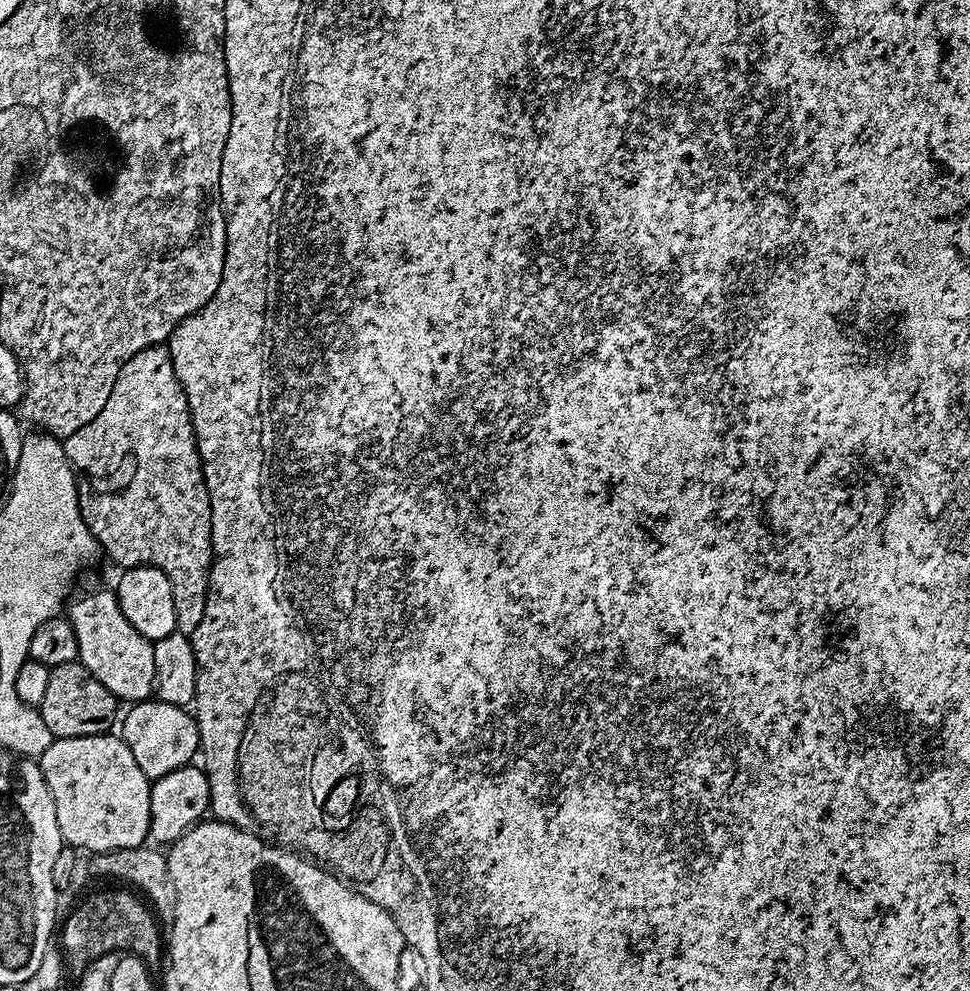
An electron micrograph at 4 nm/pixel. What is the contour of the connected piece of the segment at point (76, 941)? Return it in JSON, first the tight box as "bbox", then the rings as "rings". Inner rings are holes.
{"bbox":[58,887,166,974],"rings":[[[108,887],[112,888],[92,892],[84,901],[81,899],[62,921],[58,944],[63,951],[63,963],[69,969],[72,967],[73,973],[79,974],[87,970],[90,962],[102,958],[102,954],[119,952],[138,957],[149,970],[157,970],[163,964],[165,967],[166,940],[163,935],[160,937],[162,928],[151,907],[127,887]]]}

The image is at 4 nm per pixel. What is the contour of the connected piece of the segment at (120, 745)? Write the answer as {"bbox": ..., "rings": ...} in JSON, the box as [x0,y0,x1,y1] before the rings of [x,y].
{"bbox":[38,735,152,854],"rings":[[[119,735],[53,739],[38,763],[54,798],[54,814],[58,814],[65,845],[95,854],[138,848],[149,839],[152,785]]]}

